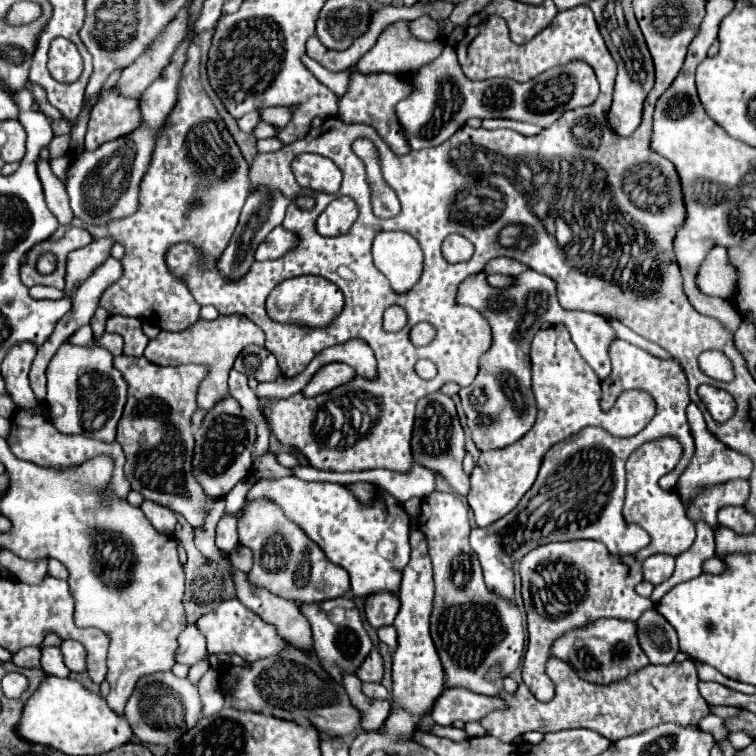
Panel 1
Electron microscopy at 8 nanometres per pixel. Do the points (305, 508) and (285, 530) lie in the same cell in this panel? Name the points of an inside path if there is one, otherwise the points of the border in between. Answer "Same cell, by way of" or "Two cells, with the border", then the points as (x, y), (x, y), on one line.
Two cells, with the border (273, 503), (280, 507), (284, 516), (288, 517), (288, 520), (295, 522), (312, 542)

